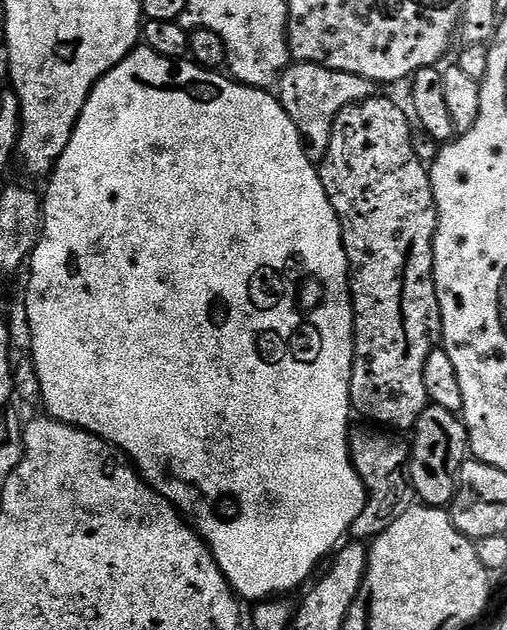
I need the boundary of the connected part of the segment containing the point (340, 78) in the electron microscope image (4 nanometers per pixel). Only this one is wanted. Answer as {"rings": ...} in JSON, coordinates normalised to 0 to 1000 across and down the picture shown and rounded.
{"rings":[[[580,98],[566,105],[544,132],[548,163],[560,171],[560,178],[568,178],[568,184],[576,184],[576,197],[584,197],[584,203],[596,213],[607,254],[621,260],[633,260],[647,241],[663,184],[671,184],[679,171],[740,154],[740,149],[740,132],[613,98]]]}

